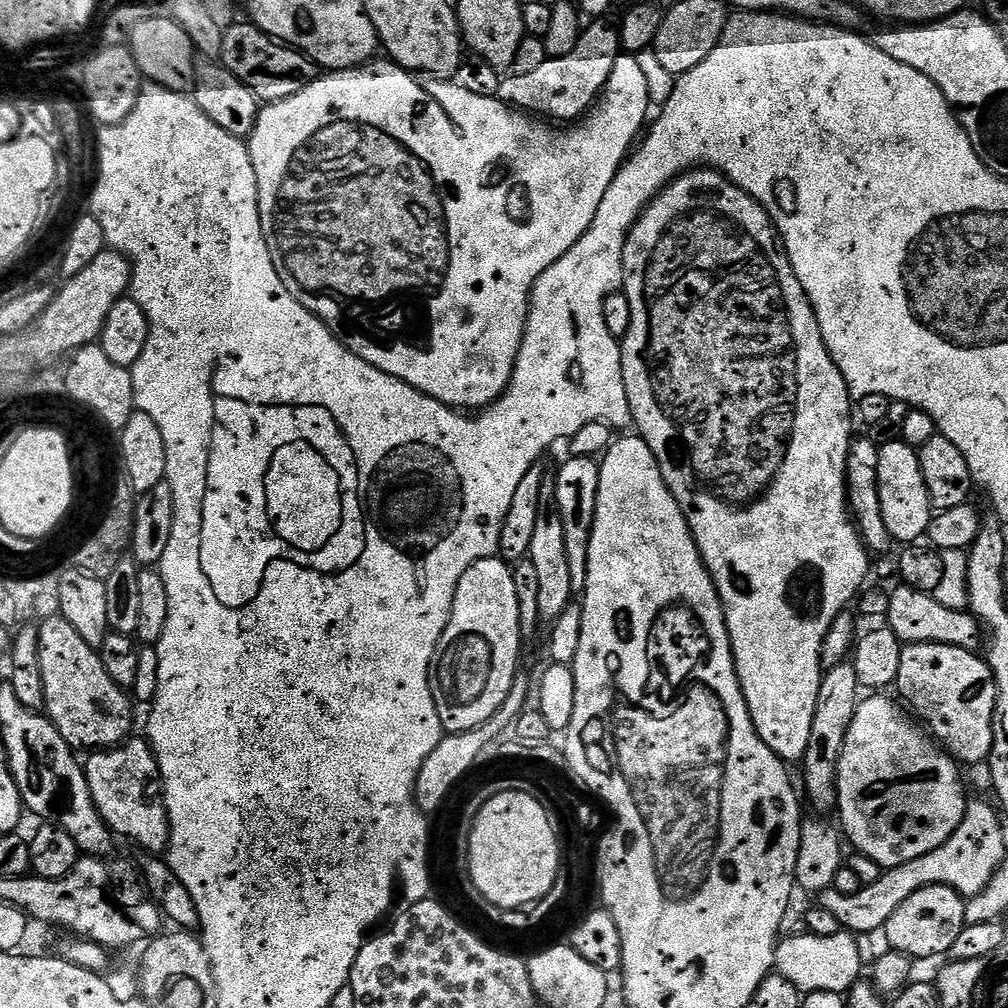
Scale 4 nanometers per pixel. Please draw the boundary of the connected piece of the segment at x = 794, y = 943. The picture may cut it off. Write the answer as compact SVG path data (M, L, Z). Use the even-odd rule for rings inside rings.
M842 930L838 934L830 934L829 936L814 936L811 934L803 934L804 936L788 936L776 945L776 966L775 971L782 978L786 978L788 982L794 982L794 986L802 994L814 991L834 991L841 994L847 993L848 989L853 988L861 979L860 971L862 965L858 958L858 942L853 933Z

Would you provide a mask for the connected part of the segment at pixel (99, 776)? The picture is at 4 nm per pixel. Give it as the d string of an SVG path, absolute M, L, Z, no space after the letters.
M129 738L107 750L96 750L84 764L88 775L90 794L94 798L100 816L108 823L117 837L129 836L133 845L145 851L160 854L167 849L170 830L164 805L164 785L160 767L152 745L147 739Z

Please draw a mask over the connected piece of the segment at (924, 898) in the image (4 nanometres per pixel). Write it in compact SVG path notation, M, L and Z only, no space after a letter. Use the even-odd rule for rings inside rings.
M926 886L910 894L910 898L906 898L906 902L902 902L902 906L898 906L894 914L890 914L882 929L882 936L885 936L883 939L891 951L901 952L909 958L943 957L950 950L950 946L954 946L958 934L962 934L965 903L965 897L958 895L950 886Z

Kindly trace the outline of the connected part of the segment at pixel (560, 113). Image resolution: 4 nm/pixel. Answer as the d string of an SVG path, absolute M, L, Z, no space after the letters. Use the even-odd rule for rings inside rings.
M593 19L589 23L592 25L581 31L578 46L574 46L570 54L549 58L531 74L509 75L501 79L499 99L525 113L539 114L556 122L579 121L595 105L610 78L610 70L614 70L614 62L622 55L621 29L616 20L610 19Z

